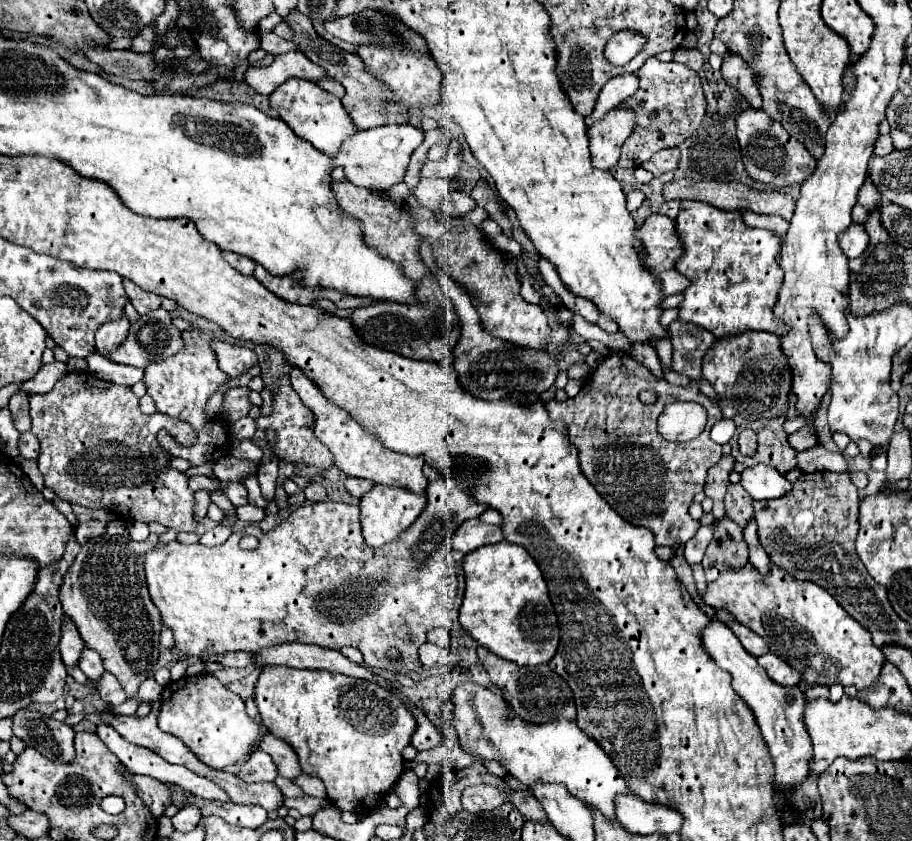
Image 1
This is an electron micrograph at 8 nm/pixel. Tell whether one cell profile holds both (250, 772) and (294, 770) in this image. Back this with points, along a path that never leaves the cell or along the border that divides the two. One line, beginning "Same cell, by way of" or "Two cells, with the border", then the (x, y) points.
Two cells, with the border (257, 749), (268, 753), (272, 757), (279, 776)

